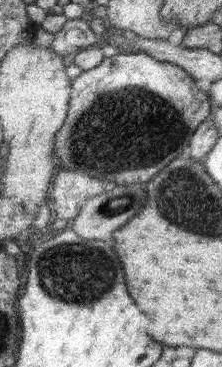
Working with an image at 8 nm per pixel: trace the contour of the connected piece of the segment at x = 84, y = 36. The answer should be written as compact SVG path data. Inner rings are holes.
M87 18L67 21L66 26L54 36L50 47L55 53L66 56L72 52L81 53L91 48L92 44L98 42L97 34L94 34L88 26Z

